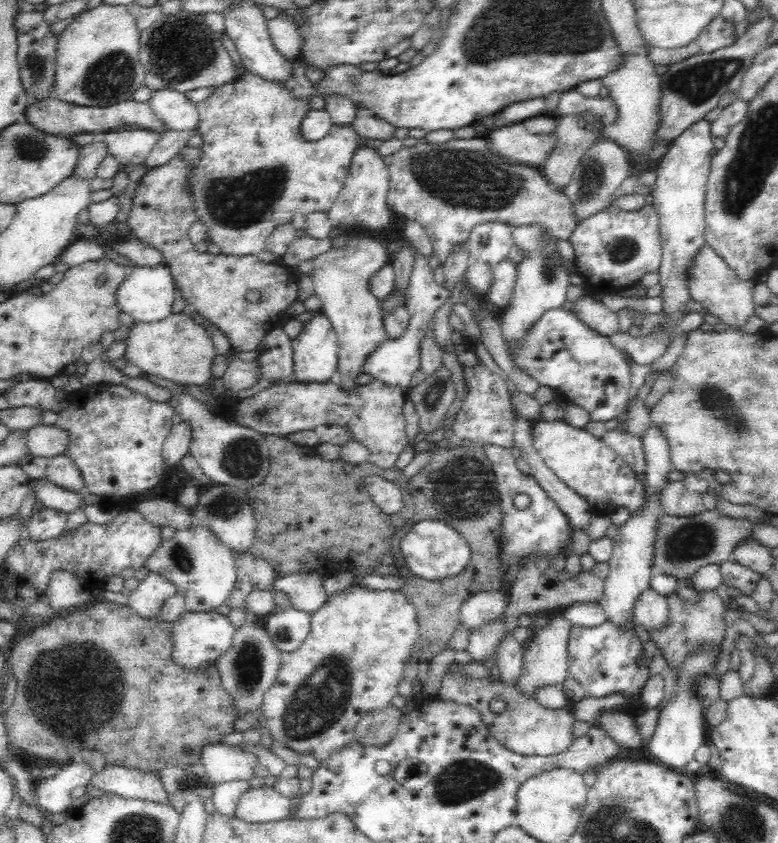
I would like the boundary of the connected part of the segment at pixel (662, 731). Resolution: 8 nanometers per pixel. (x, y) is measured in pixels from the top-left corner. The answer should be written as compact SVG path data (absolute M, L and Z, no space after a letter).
M719 649L715 650L695 650L695 652L686 660L681 667L682 671L677 677L677 691L673 694L673 699L666 703L663 699L660 705L660 718L658 718L658 726L646 745L648 754L652 756L652 760L678 772L685 772L686 765L695 760L695 752L699 746L707 743L706 741L706 720L704 719L704 710L699 703L693 686L698 679L703 679L706 672L714 669L715 662L719 655Z

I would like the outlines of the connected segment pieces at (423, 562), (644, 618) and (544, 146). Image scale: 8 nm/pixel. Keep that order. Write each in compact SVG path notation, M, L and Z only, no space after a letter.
M434 520L414 523L412 530L401 543L401 552L406 558L409 571L431 583L462 572L471 556L466 540L454 528L448 527L445 522Z
M649 589L637 601L634 609L636 624L642 626L647 632L664 630L670 620L670 609L667 599Z
M520 123L496 127L487 138L490 150L510 163L539 169L555 147L555 133L532 134Z

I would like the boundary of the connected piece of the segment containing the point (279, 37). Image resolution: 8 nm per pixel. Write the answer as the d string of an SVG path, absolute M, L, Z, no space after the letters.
M285 14L274 19L267 20L267 29L271 33L274 47L288 60L294 60L294 56L301 55L305 46L303 35Z

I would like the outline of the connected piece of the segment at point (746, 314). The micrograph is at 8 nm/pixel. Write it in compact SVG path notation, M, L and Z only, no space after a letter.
M706 243L692 260L688 287L690 287L691 300L698 302L706 314L716 317L720 323L728 327L728 331L742 332L750 318L755 316L757 304L754 303L754 286L756 281L740 279L736 271L732 270L725 260L722 260L722 257L718 256L718 253Z

